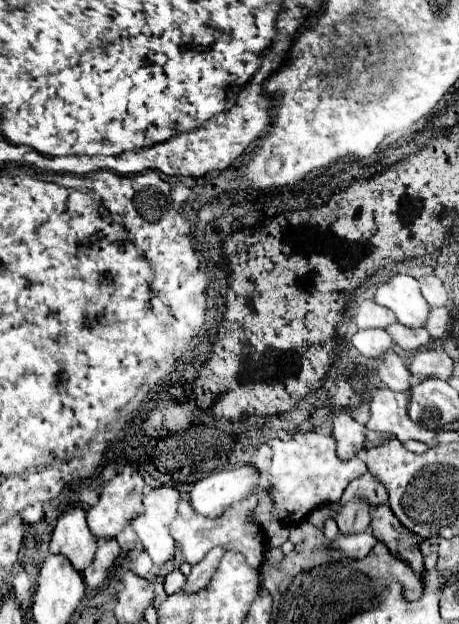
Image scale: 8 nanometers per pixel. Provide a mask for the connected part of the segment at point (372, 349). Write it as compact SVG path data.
M384 329L358 331L352 337L352 343L364 357L372 357L372 359L380 357L382 353L386 353L388 349L394 347L394 339Z

